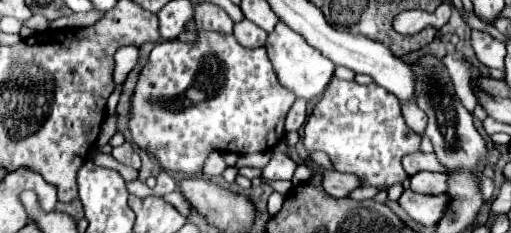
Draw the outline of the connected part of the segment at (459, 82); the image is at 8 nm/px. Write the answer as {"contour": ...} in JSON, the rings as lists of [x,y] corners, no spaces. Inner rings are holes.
{"contour":[[[456,50],[456,52],[450,52],[448,56],[444,56],[442,60],[450,72],[450,78],[452,78],[452,84],[454,84],[454,90],[456,90],[460,102],[464,104],[464,108],[468,112],[472,112],[476,106],[476,96],[468,86],[468,64],[464,62],[464,54]]]}

